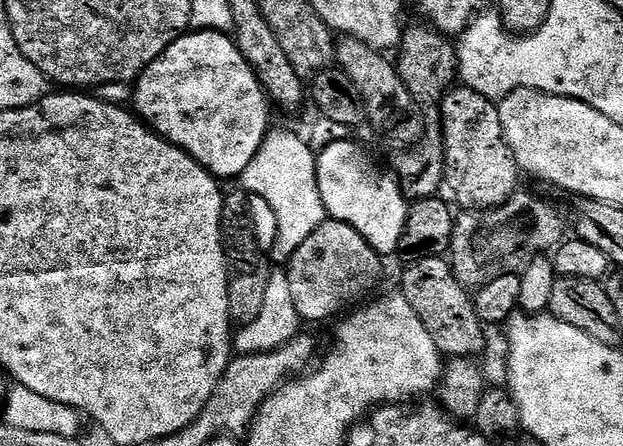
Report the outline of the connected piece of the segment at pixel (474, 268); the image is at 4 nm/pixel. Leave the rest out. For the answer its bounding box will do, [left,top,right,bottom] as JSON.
[450,189,565,289]

